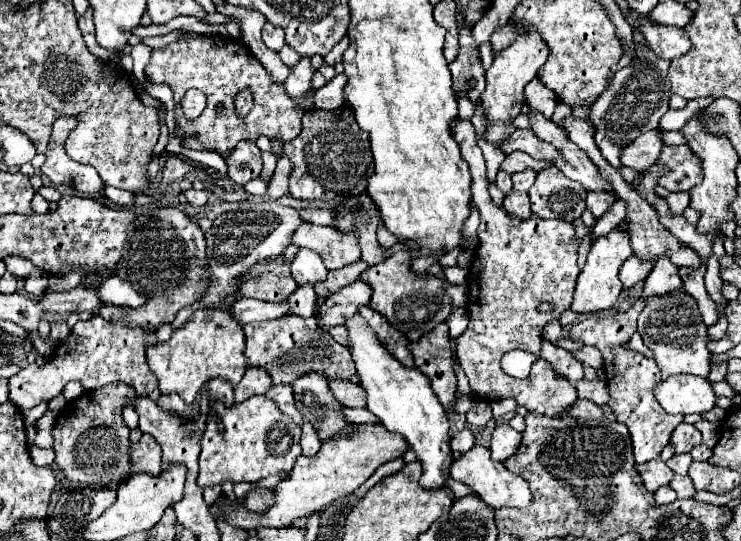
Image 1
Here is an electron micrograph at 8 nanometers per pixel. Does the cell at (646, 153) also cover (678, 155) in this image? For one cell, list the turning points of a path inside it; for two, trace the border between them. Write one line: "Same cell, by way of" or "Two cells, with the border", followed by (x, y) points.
Two cells, with the border (640, 173), (641, 171), (648, 169), (649, 165), (652, 165), (654, 164), (654, 162), (656, 162), (657, 157), (660, 155), (662, 146), (665, 145)

